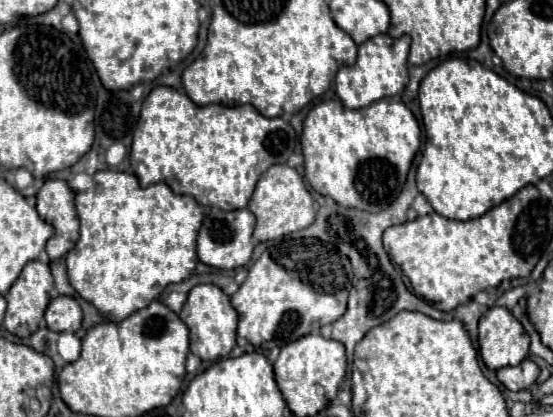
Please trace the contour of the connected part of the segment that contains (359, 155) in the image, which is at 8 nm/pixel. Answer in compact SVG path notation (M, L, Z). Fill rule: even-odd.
M394 97L380 99L362 109L348 109L342 105L340 99L328 99L308 111L300 145L306 163L306 181L312 185L314 191L332 197L338 205L376 213L386 209L392 203L392 197L398 197L412 159L420 149L420 125L412 111Z

